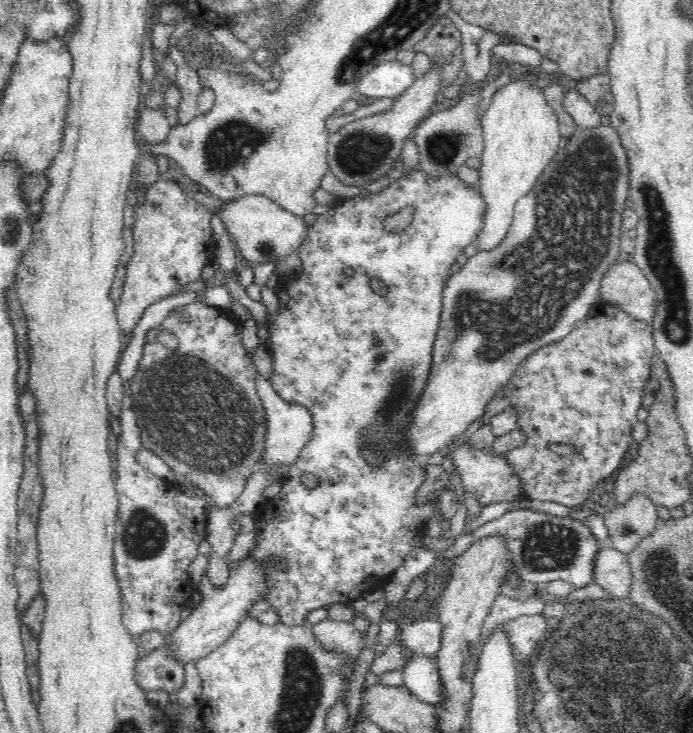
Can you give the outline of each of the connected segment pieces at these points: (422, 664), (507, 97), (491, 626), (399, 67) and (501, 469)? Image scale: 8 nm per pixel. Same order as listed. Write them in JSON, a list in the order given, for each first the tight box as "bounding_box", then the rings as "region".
[{"bounding_box":[401,653,444,706],"region":[[[412,653],[401,670],[405,688],[422,702],[438,706],[444,689],[437,663],[423,654]]]},{"bounding_box":[472,80,560,251],"region":[[[516,80],[504,85],[494,93],[491,103],[482,118],[483,152],[479,170],[479,181],[476,183],[486,207],[486,220],[472,244],[479,245],[478,251],[492,250],[510,230],[513,221],[514,207],[522,196],[526,196],[535,185],[543,170],[550,164],[560,146],[560,129],[558,119],[552,107],[546,101],[542,88],[528,80]]]},{"bounding_box":[479,593,552,650],"region":[[[503,593],[498,595],[483,622],[479,650],[481,650],[481,644],[493,633],[494,629],[497,629],[498,625],[506,623],[512,618],[518,618],[522,614],[541,614],[548,603],[552,602],[537,599],[535,595],[529,596],[528,599],[512,599]]]},{"bounding_box":[358,59,414,101],"region":[[[395,59],[378,64],[370,73],[360,79],[358,92],[370,101],[377,98],[393,98],[404,94],[414,84],[414,72],[410,65],[402,64]]]},{"bounding_box":[448,442,526,506],"region":[[[462,442],[454,450],[448,450],[448,458],[452,459],[452,463],[460,475],[462,490],[477,496],[480,506],[490,506],[492,502],[513,502],[516,504],[526,498],[524,489],[522,489],[523,483],[511,468],[506,454],[494,456],[493,452],[492,446],[477,450],[470,445],[470,442]]]}]

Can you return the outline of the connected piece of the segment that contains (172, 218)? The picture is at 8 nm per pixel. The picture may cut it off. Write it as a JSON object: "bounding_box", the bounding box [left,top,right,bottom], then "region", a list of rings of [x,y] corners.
{"bounding_box":[116,180,214,337],"region":[[[159,180],[145,192],[146,201],[136,207],[132,237],[134,254],[126,266],[123,291],[116,305],[122,336],[131,337],[144,310],[178,290],[198,286],[208,258],[208,246],[214,243],[208,208],[185,193],[174,181]]]}

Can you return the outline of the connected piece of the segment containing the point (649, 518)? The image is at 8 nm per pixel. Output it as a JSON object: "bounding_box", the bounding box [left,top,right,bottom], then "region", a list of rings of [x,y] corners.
{"bounding_box":[603,493,660,555],"region":[[[634,493],[630,497],[630,500],[617,502],[615,506],[603,516],[605,525],[610,533],[609,541],[612,542],[611,548],[627,555],[638,548],[644,538],[652,536],[657,521],[660,519],[656,507],[657,506],[642,493]]]}

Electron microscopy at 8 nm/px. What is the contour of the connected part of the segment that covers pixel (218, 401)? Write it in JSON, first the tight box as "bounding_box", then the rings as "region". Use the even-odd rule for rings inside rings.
{"bounding_box":[129,300,267,509],"region":[[[199,300],[178,306],[160,325],[147,332],[141,360],[129,382],[143,448],[157,454],[184,483],[195,486],[213,507],[221,509],[229,507],[243,493],[266,447],[267,415],[256,392],[256,366],[242,344],[242,329],[225,309],[200,304]],[[182,313],[188,313],[188,320],[182,320]],[[162,330],[168,330],[178,339],[174,350],[158,341]],[[166,382],[170,388],[176,386],[176,392],[166,392]]]}

